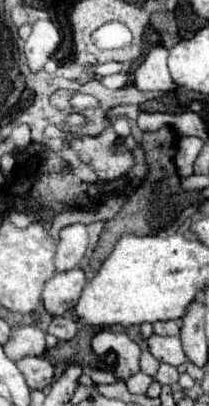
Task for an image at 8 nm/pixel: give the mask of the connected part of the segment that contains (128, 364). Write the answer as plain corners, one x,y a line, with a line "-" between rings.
101,330
93,336
93,350
99,356
105,356
107,352
117,354
117,364
115,364
115,374
127,380
135,372
139,372
139,356
141,348
137,342
133,342
127,334
123,332
111,332
111,330

